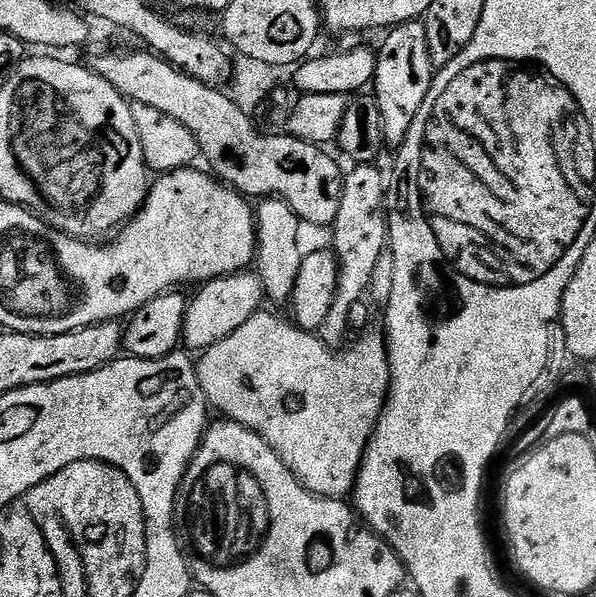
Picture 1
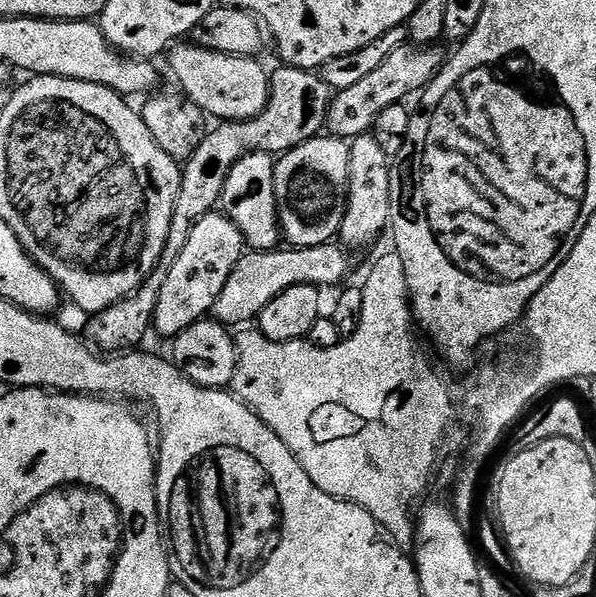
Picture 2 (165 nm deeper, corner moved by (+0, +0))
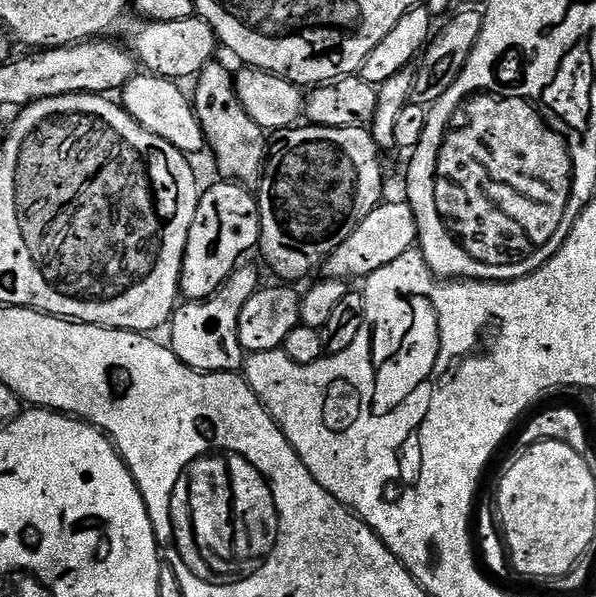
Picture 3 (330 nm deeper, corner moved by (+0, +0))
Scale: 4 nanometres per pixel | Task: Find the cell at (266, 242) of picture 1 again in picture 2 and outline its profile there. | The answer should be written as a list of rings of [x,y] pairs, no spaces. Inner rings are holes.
[[[251,152],[230,170],[220,195],[219,207],[223,215],[227,216],[230,222],[234,222],[234,226],[238,226],[245,245],[257,252],[271,252],[279,249],[282,244],[280,215],[274,190],[275,169],[276,165],[269,153]]]

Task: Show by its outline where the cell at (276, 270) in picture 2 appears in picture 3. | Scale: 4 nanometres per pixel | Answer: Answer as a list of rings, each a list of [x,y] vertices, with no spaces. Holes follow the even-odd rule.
[[[381,202],[370,215],[365,216],[364,221],[334,250],[328,255],[322,265],[322,272],[329,280],[343,280],[352,282],[355,276],[367,278],[374,274],[374,270],[382,270],[382,266],[390,266],[394,258],[402,258],[402,254],[413,251],[417,243],[416,223],[412,207],[407,202],[400,204],[388,204]]]

